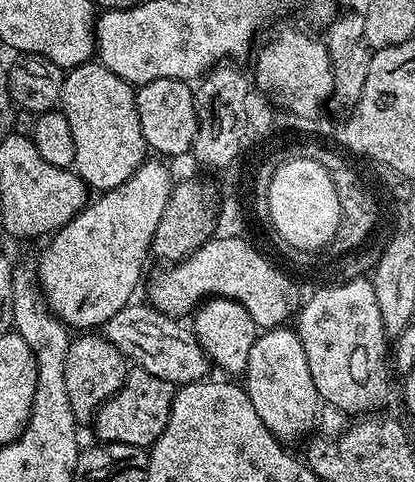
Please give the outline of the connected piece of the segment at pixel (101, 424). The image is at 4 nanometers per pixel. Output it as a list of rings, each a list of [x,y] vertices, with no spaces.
[[[138,368],[128,369],[121,389],[95,412],[93,427],[95,426],[95,434],[99,437],[96,439],[100,443],[120,442],[150,448],[161,436],[161,432],[165,432],[175,392],[176,387],[170,382]]]

